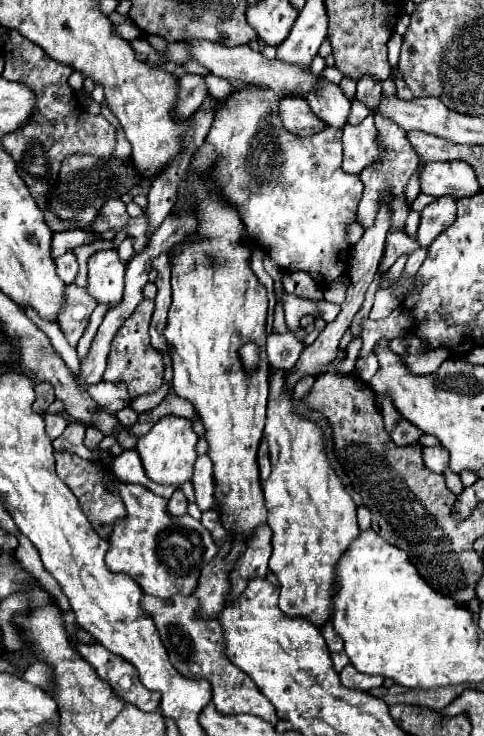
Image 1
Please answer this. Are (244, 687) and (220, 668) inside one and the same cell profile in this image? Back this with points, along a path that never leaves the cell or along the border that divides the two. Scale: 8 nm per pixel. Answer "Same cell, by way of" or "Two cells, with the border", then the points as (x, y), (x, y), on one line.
Same cell, by way of (228, 688)

